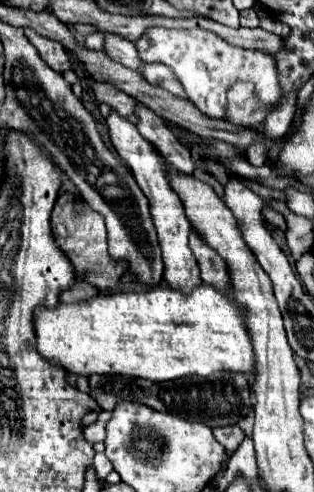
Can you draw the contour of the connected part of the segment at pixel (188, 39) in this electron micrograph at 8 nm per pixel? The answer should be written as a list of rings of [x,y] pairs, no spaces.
[[[152,27],[136,43],[138,57],[148,63],[164,63],[172,69],[176,81],[182,85],[186,99],[206,117],[224,119],[226,117],[226,93],[236,81],[254,83],[254,93],[262,105],[274,105],[280,97],[278,65],[272,53],[242,49],[226,43],[212,31],[194,29],[166,29]]]

